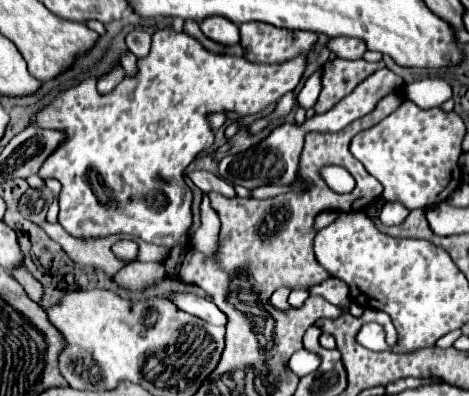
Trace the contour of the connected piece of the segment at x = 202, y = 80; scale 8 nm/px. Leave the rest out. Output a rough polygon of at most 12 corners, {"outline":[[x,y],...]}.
{"outline":[[169,26],[101,96],[59,92],[39,170],[75,238],[185,242],[207,118],[261,112],[307,56],[253,64]]}

